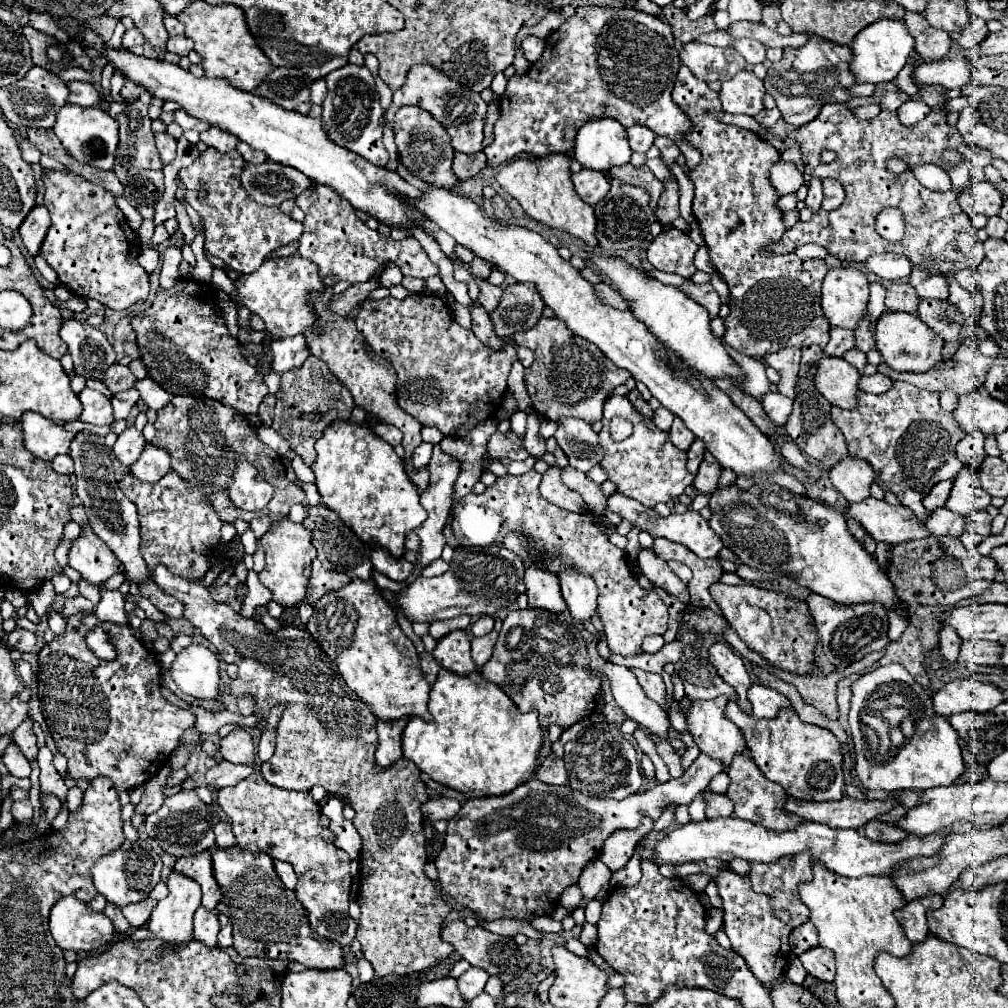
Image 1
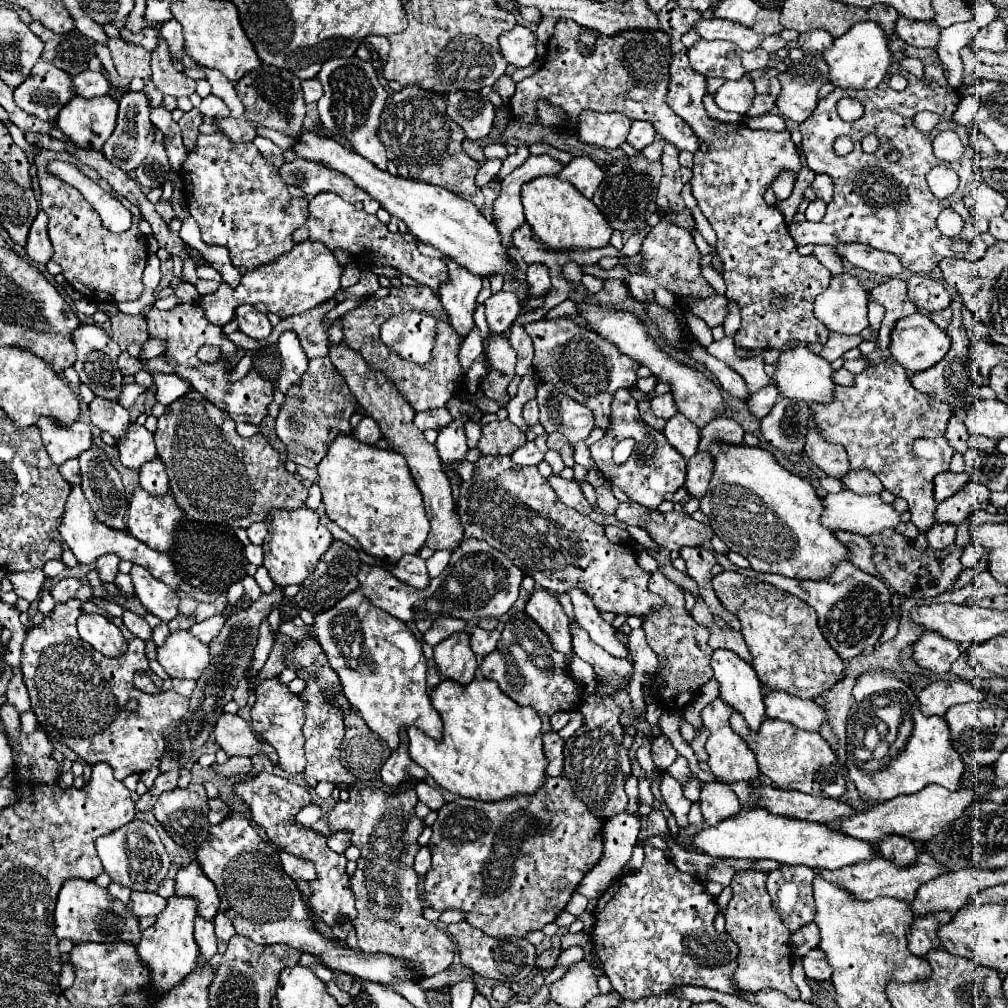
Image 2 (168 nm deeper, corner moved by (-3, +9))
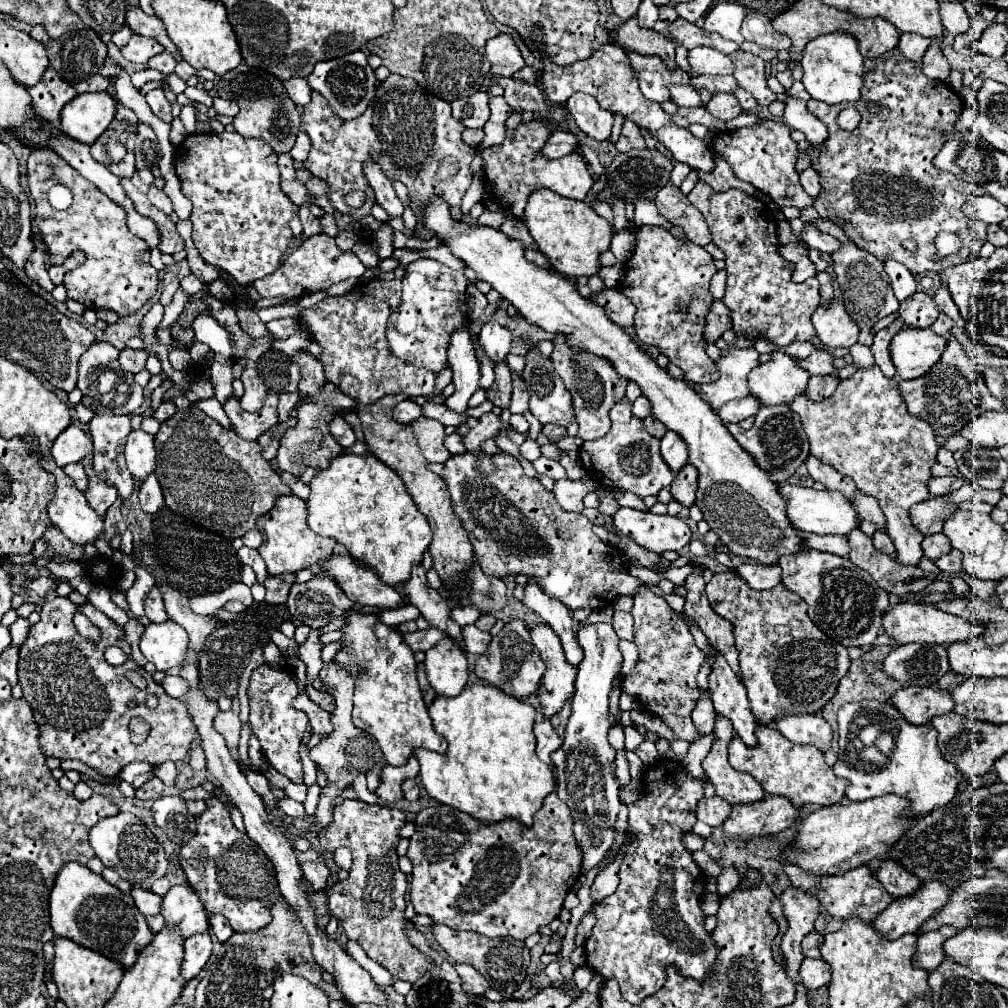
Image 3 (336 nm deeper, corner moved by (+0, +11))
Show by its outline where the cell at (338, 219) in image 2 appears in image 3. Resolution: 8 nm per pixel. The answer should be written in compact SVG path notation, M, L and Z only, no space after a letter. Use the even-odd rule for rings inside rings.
M418 259L406 267L402 278L402 298L394 315L388 319L386 339L390 351L414 367L424 367L438 373L446 359L446 341L458 325L468 325L464 271L454 271L434 259Z

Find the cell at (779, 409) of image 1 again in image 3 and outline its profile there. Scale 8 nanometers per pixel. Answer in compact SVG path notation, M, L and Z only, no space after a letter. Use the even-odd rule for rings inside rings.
M752 395L742 397L742 399L734 399L726 405L722 405L722 409L718 411L718 417L724 423L740 423L746 417L752 417L760 411L760 401Z

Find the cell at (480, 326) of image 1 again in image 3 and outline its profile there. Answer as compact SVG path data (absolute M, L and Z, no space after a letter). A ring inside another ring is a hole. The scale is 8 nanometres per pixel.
M498 361L496 365L496 379L494 383L486 389L488 401L492 401L496 407L504 409L510 405L510 395L512 395L512 373L508 369L506 361Z

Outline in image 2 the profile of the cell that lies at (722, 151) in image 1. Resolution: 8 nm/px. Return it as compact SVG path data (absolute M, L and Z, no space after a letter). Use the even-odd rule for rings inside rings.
M685 51L675 53L671 57L669 71L671 71L669 73L671 83L689 83L683 89L681 105L677 107L677 111L679 111L679 117L691 125L693 133L699 139L703 139L707 147L705 151L701 149L695 153L691 185L693 185L693 195L697 199L701 213L711 223L713 231L717 233L715 249L723 263L723 279L727 285L725 297L729 301L735 301L741 307L741 327L733 341L737 343L737 347L745 347L745 349L781 349L783 343L787 343L789 339L795 339L799 343L813 343L813 341L825 343L829 339L829 331L813 315L813 303L815 303L815 297L829 287L831 273L815 257L801 257L797 253L797 245L793 237L789 235L789 229L781 211L777 207L767 205L763 199L765 189L769 189L769 185L777 179L781 171L799 173L799 169L803 167L797 147L789 137L789 131L781 131L781 133L755 131L741 123L731 125L731 123L719 123L715 119L709 119L701 103L701 99L705 97L705 77L697 73L695 69L691 69L691 63ZM687 113L691 115L697 113L699 117L691 119L687 117Z

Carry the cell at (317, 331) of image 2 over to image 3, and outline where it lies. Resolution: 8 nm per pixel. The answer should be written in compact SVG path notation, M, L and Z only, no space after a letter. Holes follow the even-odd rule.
M300 351L292 359L300 367L300 373L302 373L302 379L300 379L298 389L304 395L314 395L316 393L316 387L324 383L324 369L322 369L320 359L314 357L314 355L310 355L308 351Z

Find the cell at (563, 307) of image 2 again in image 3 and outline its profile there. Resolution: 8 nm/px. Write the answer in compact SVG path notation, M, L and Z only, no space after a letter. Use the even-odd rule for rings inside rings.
M604 287L600 293L590 295L590 299L594 299L596 305L602 305L606 315L620 327L632 325L634 321L634 305L630 303L630 299L626 299L622 295L622 291L618 287Z

